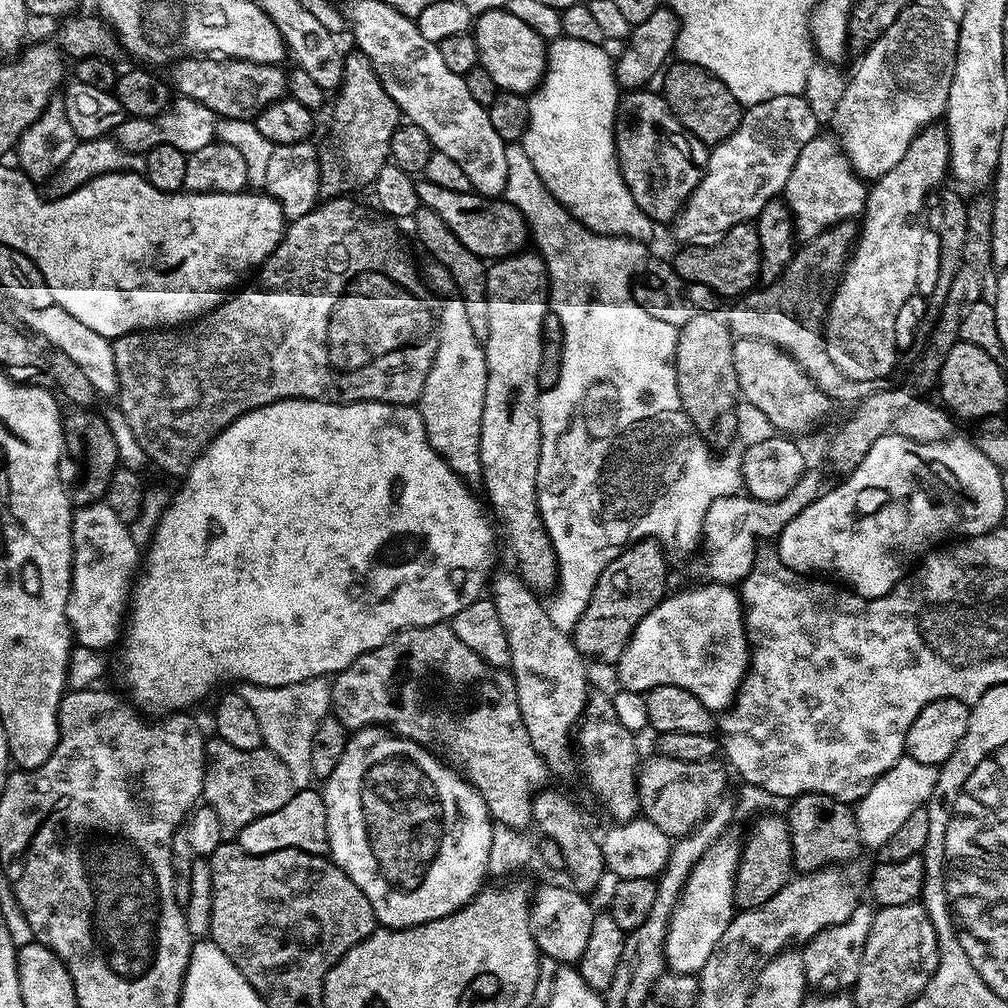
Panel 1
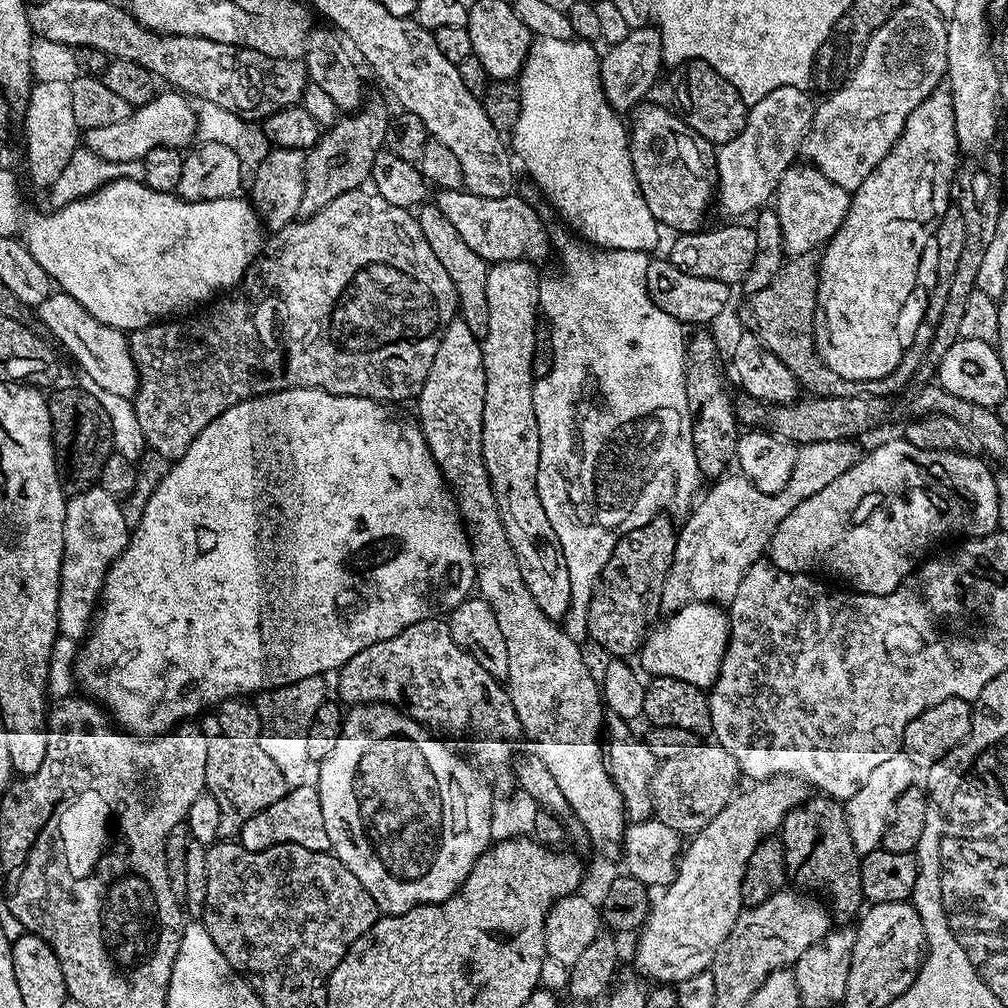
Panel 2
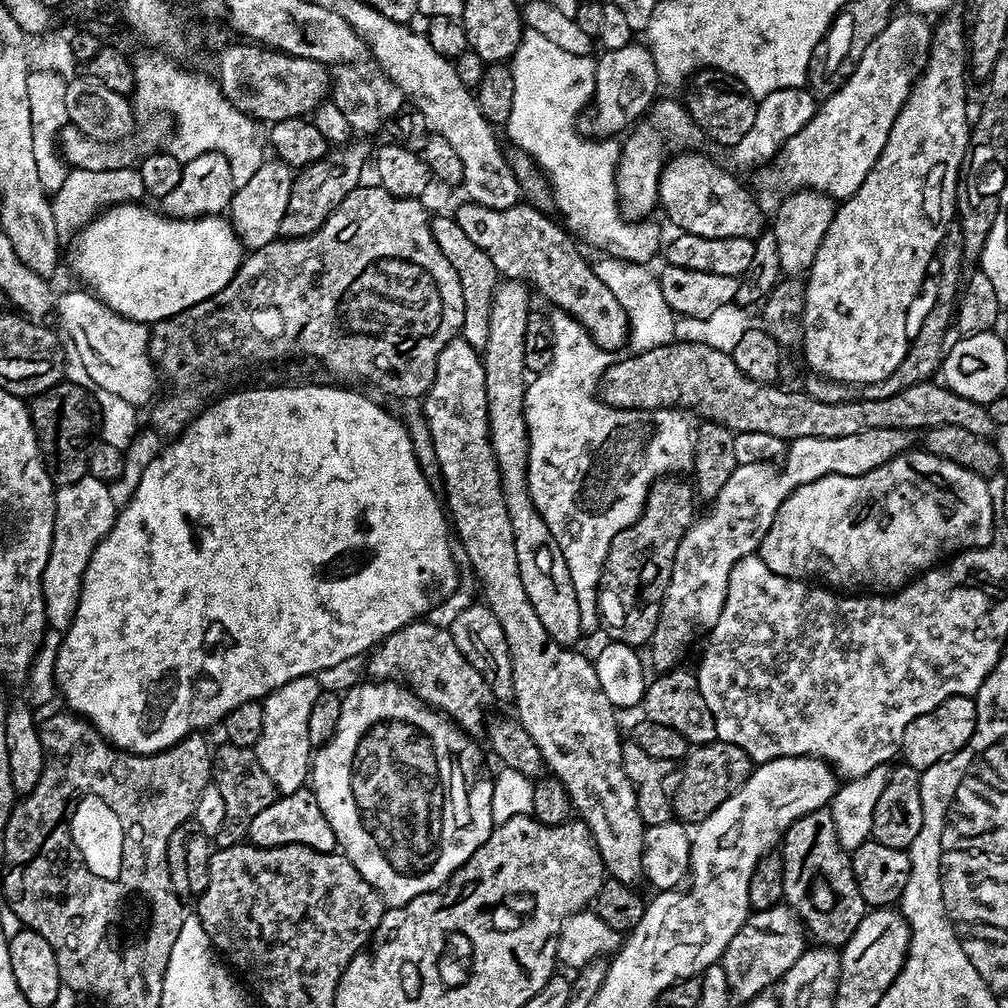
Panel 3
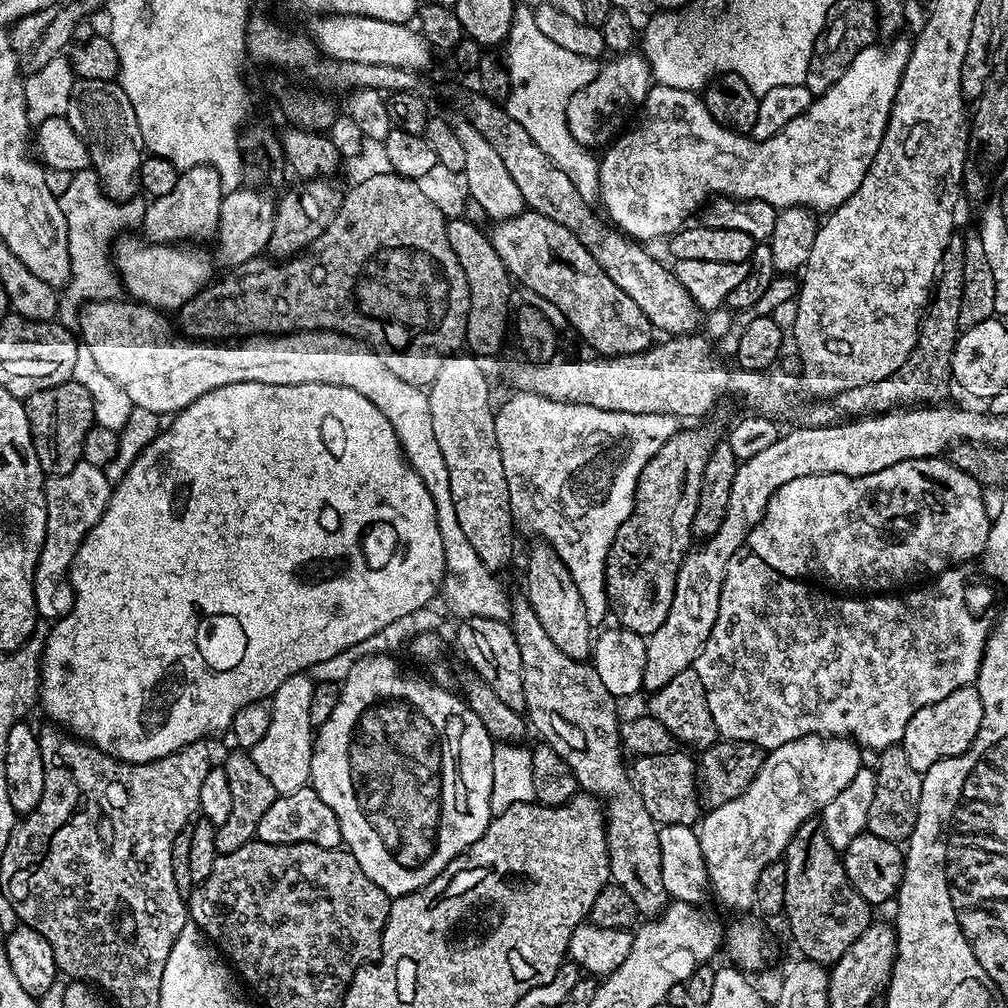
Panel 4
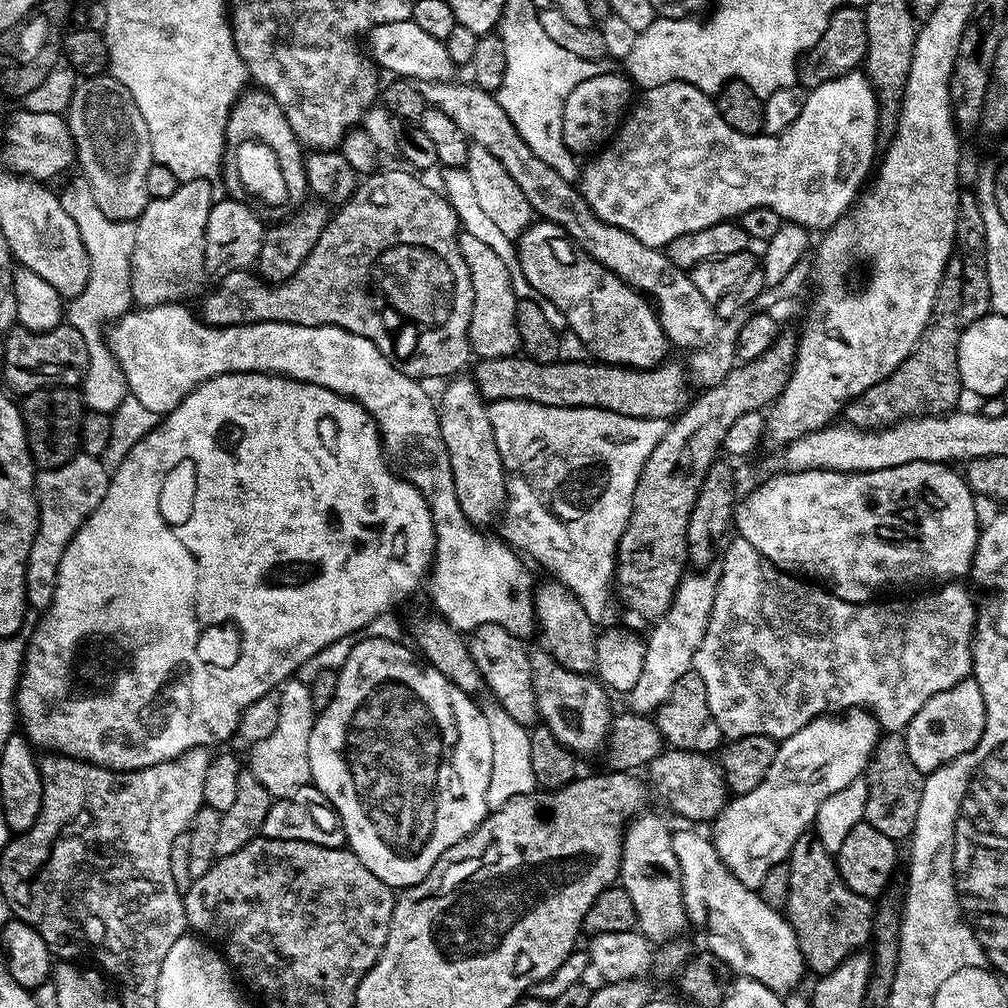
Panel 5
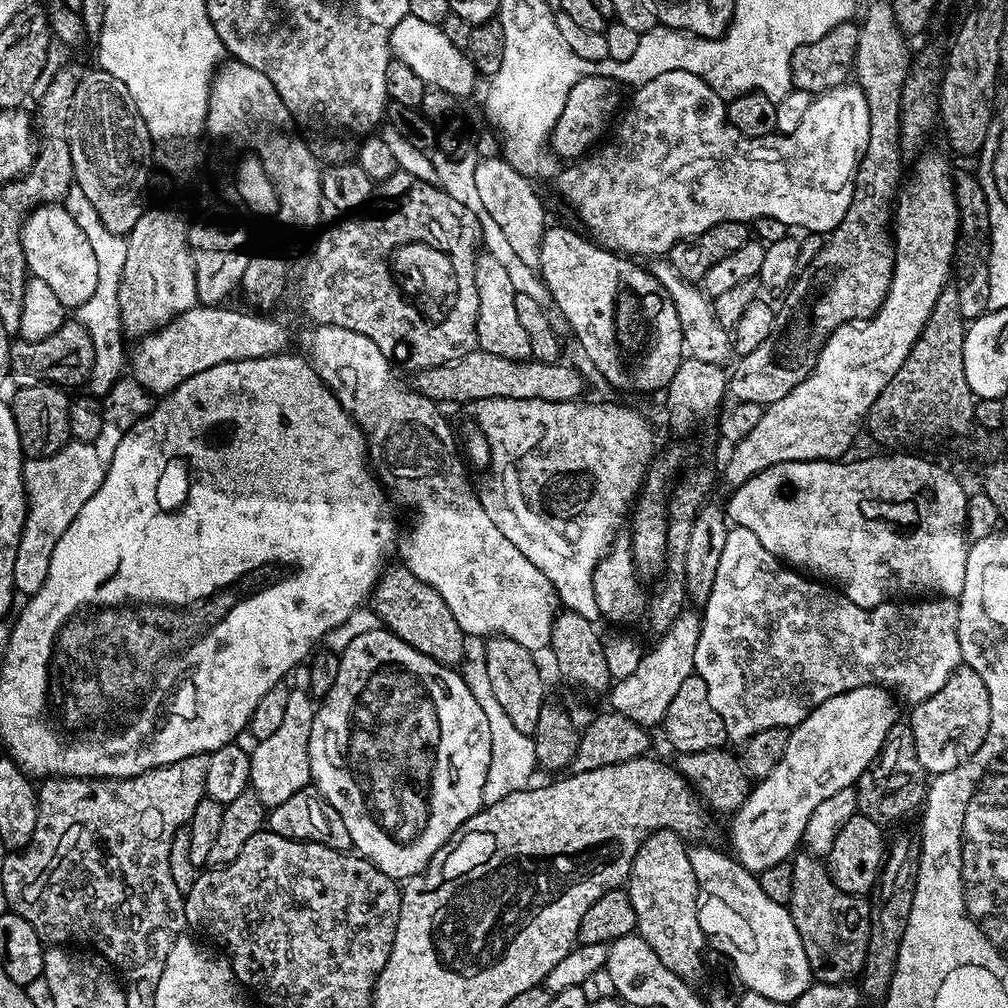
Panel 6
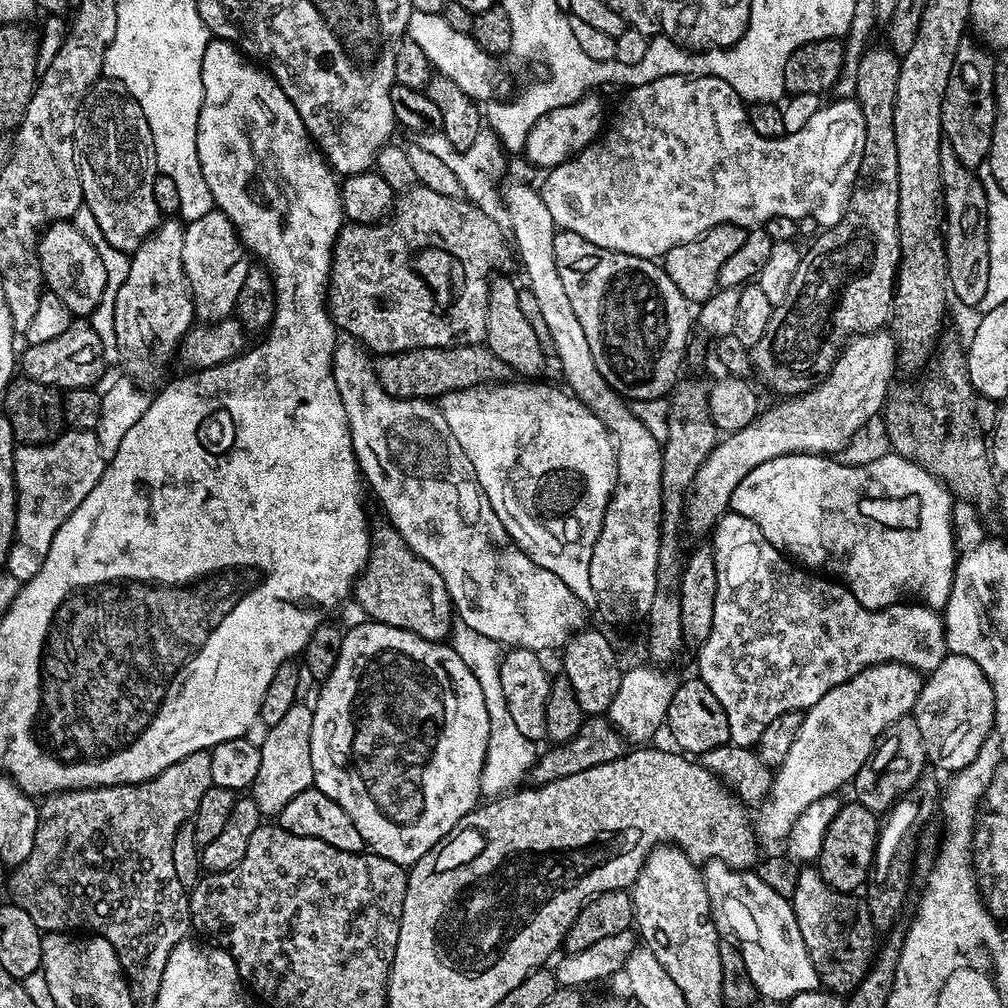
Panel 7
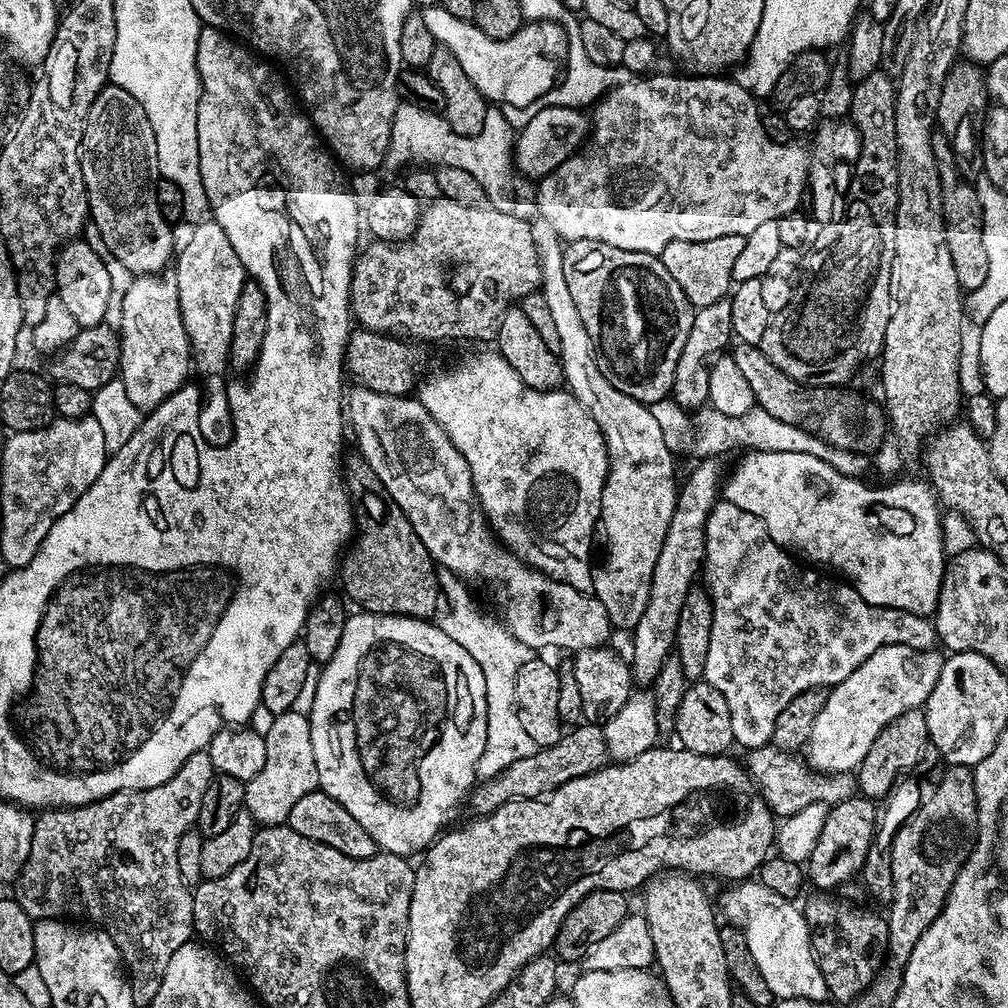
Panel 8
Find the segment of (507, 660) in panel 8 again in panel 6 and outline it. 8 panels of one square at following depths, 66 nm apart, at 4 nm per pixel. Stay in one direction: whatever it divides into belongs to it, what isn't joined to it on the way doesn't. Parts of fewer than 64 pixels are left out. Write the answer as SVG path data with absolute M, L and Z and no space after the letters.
M482 658L465 659L460 673L467 686L470 687L470 692L474 700L478 702L478 706L482 706L486 714L486 722L490 722L490 770L486 770L486 786L482 786L482 798L485 805L502 802L502 798L515 792L523 792L533 783L532 771L537 771L538 768L534 754L534 742L532 736L522 734L522 730L518 730L514 722L510 722L506 710L498 706L498 698L494 698L490 676L486 674L486 666Z

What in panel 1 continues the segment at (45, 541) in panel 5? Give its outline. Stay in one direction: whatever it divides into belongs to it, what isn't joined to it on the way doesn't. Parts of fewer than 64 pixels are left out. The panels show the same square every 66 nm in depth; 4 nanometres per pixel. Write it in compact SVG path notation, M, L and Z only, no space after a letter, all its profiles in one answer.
M97 502L94 504L85 504L77 507L72 513L72 589L68 595L66 602L66 618L68 625L72 627L72 634L75 643L81 648L95 648L97 650L108 650L112 644L112 639L117 639L118 633L122 628L122 621L125 619L126 613L130 608L130 585L133 583L134 577L138 572L138 565L142 560L142 552L139 547L136 547L133 539L130 536L129 525L118 518L118 514L111 509L105 502Z

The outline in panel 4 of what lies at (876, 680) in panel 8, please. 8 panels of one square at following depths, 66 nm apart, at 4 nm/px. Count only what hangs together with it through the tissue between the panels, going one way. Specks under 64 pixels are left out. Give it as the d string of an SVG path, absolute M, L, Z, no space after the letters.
M803 736L794 742L786 742L786 746L771 749L765 755L762 770L750 782L750 786L738 798L726 802L722 806L712 808L711 811L699 821L698 835L704 867L710 888L716 891L716 896L724 904L732 908L749 908L755 905L754 886L758 886L758 874L766 870L775 860L783 857L788 849L790 838L802 826L802 822L813 819L817 814L823 813L824 807L846 790L862 767L861 749L851 739L839 736Z

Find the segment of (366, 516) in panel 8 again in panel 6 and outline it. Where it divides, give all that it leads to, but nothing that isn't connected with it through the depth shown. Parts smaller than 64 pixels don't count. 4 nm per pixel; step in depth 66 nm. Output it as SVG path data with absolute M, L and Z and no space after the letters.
M406 566L389 567L376 581L370 597L370 608L376 611L381 625L393 632L402 642L414 646L422 654L434 658L439 664L456 666L465 659L464 640L466 634L458 626L450 606L442 602L442 594L432 588L422 578L418 578Z

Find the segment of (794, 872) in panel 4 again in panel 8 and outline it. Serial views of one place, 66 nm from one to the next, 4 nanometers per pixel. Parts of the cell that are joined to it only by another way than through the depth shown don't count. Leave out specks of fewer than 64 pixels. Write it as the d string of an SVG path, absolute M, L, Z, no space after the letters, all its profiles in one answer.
M812 894L802 911L809 929L812 932L812 953L816 955L818 970L828 987L828 995L833 1001L835 999L840 1006L847 1006L851 1000L860 995L861 990L870 986L870 982L876 977L876 972L881 964L885 963L888 951L888 921L883 915L875 916L872 912L863 912L844 900L835 900L832 894Z

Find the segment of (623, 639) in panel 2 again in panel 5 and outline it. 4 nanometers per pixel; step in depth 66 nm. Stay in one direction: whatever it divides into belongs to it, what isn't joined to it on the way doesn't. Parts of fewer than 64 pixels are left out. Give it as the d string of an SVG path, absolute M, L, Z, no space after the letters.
M777 335L766 354L733 368L720 385L703 389L700 397L697 400L695 397L669 423L658 446L650 450L650 458L646 458L642 474L638 474L638 486L634 486L626 530L616 547L614 580L618 588L620 584L620 596L630 611L659 618L672 605L676 588L686 575L686 526L706 470L717 463L719 456L716 455L721 455L726 430L730 430L742 414L759 412L776 403L792 377L797 343L795 335Z

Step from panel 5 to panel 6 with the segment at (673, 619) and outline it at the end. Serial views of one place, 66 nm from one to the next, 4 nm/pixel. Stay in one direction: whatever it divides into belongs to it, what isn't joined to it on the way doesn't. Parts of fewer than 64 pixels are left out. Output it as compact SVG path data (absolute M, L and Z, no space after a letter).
M684 610L666 632L656 640L657 644L645 651L642 662L625 680L613 683L610 689L612 696L611 711L630 718L643 728L652 730L654 726L663 725L666 710L670 710L670 702L674 694L678 694L682 682L690 678L696 671L694 650L700 637L701 617L690 610Z

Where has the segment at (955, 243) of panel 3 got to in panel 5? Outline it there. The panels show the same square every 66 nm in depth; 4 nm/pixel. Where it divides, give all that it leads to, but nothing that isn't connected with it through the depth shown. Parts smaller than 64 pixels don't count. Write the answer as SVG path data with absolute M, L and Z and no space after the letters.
M953 254L944 267L934 306L914 350L885 380L854 398L842 413L853 428L875 430L914 416L943 416L955 409L962 385L958 374L958 342L962 325L962 262Z

